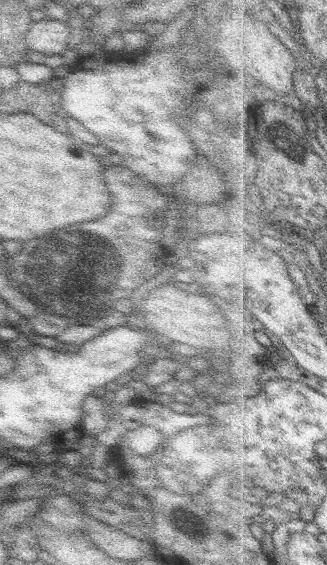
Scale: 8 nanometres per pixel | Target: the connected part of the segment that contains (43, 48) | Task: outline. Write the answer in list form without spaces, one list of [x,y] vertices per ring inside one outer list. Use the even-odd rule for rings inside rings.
[[[44,17],[33,22],[26,32],[26,43],[32,51],[39,51],[44,56],[67,54],[68,39],[74,34],[67,21]]]

